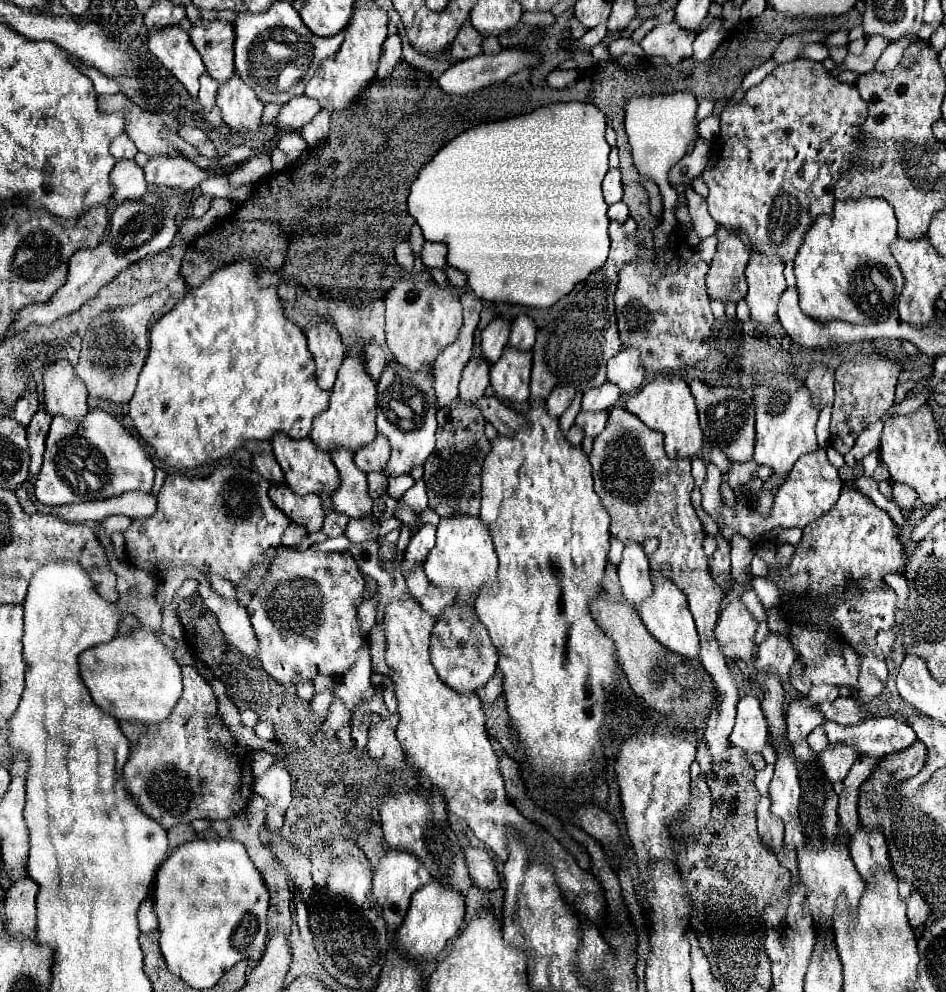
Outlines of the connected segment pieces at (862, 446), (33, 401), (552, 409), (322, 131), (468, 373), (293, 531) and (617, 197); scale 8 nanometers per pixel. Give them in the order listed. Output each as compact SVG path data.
M876 421L876 423L872 423L870 427L866 427L866 429L858 435L856 445L844 455L844 459L846 459L846 463L848 463L850 467L854 467L856 463L860 463L870 451L878 449L878 439L880 439L882 427L884 427L884 421Z
M28 393L24 399L18 399L12 417L26 427L36 411L38 411L38 395L36 393Z
M560 385L560 387L556 387L552 393L550 393L550 397L546 399L546 409L548 409L548 413L550 413L550 417L560 417L568 407L570 407L570 403L574 401L574 395L576 395L576 391L574 391L574 387L570 387L570 385Z
M322 109L304 129L302 129L302 137L306 139L306 143L310 147L316 147L320 143L326 141L328 137L328 121L330 121L330 113L326 109Z
M470 359L470 363L464 367L462 379L460 379L458 399L462 403L472 405L474 401L478 401L484 395L486 387L490 385L488 369L490 369L490 365L484 359Z
M292 523L288 529L286 529L286 535L282 539L284 545L296 545L300 543L304 537L308 537L308 531L304 527L298 527L296 523Z
M608 169L604 183L602 183L602 189L604 189L604 199L608 205L622 201L622 181L620 181L618 169Z

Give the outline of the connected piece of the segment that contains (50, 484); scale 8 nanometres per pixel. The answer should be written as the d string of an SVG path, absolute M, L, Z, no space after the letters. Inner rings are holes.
M94 409L82 419L80 427L72 425L74 423L66 423L62 417L52 419L44 463L34 491L42 505L56 507L66 503L102 501L120 497L126 491L150 493L154 485L154 465L144 447L112 415Z

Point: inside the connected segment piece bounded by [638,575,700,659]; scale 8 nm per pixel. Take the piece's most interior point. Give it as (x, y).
(666, 615)

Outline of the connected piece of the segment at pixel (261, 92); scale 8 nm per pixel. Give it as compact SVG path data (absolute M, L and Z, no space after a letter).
M286 1L274 3L270 11L262 15L254 15L248 11L238 13L234 29L236 29L236 43L234 43L236 71L240 79L254 89L256 97L262 103L274 103L274 105L286 105L290 99L304 95L306 81L312 79L320 63L332 57L344 41L344 31L332 37L314 35L302 23L298 11Z

